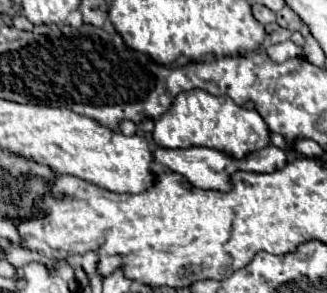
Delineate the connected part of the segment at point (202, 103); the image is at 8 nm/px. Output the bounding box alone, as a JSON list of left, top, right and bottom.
[153,90,269,158]

